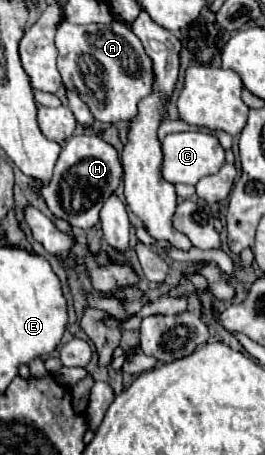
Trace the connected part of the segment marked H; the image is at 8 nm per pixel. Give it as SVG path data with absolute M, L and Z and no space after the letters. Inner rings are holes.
M71 135L53 171L53 181L43 187L33 181L45 199L49 211L55 217L65 219L75 229L91 229L99 221L99 211L103 203L115 193L123 179L123 167L119 153L113 145L105 143L99 135Z

